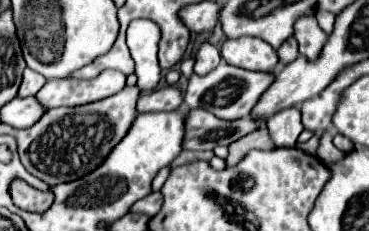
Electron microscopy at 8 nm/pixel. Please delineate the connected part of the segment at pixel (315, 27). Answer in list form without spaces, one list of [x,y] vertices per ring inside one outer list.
[[[300,17],[296,21],[294,37],[300,45],[300,55],[308,61],[316,61],[316,57],[320,57],[322,47],[328,41],[328,35],[320,29],[316,17]]]

